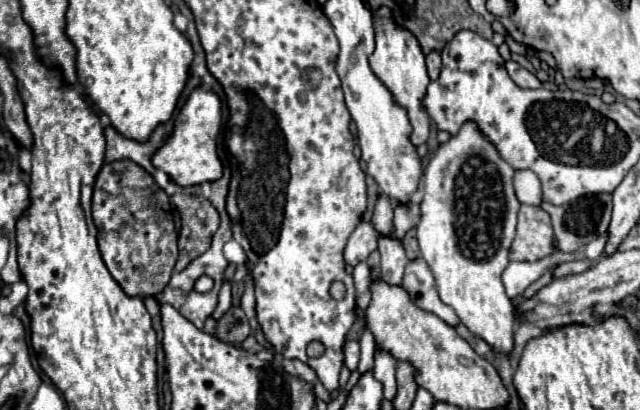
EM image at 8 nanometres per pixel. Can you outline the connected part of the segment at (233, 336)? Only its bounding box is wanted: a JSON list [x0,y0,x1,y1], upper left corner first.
[216,307,250,343]

